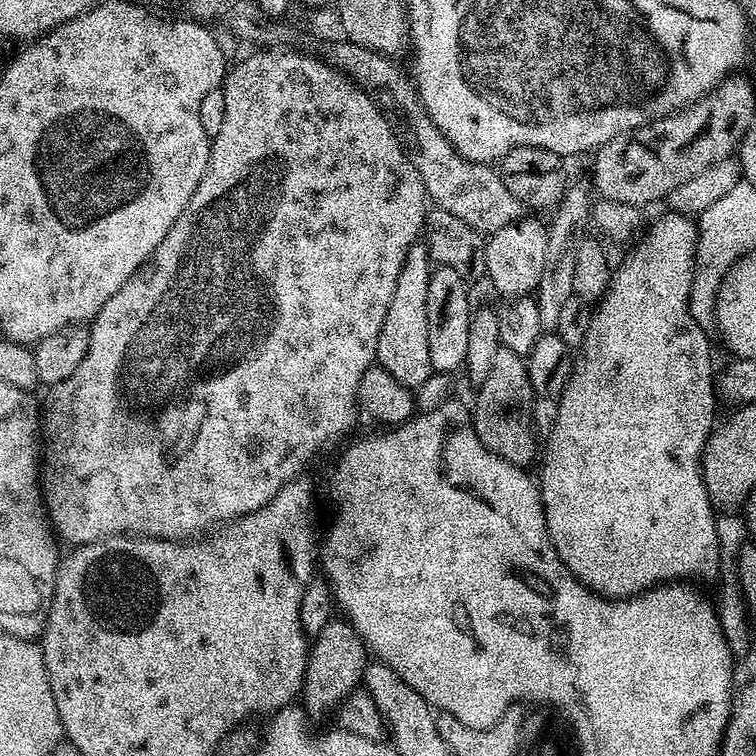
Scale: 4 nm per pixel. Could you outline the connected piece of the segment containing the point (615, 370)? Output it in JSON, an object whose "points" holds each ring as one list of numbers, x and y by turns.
{"points":[[671,210,665,211,665,216,660,216,648,228,648,237,645,238,641,244,633,243,631,245,632,253,621,262,620,265,615,265,612,273,612,280,608,283,608,289,604,292,604,296,595,305,592,317,590,318,590,330,586,330,586,338,581,342,578,351,575,353,576,365,571,365,568,381,564,387,563,392,558,397,558,418,554,422,554,430,547,434,546,441,548,441,548,449,543,449,542,460,544,456,544,465,540,468,540,476,538,475,538,487,540,490,540,500,544,504,544,517,546,518,546,526,548,533,552,539,554,550,558,554,558,558,563,564,576,575,577,580,584,583,590,591,595,592,597,596,606,596,609,598,627,598,634,596,638,592,644,591,646,588,651,588,661,582,676,582,681,578,692,578,688,576,712,576,717,575,720,567,719,558,719,542,718,534,716,533,716,519,717,513,714,511,712,499,708,496,708,491,704,485,704,474,702,471,702,457,704,455,704,447,708,441,708,437,714,431,716,420,716,400,718,401,717,393,714,391,714,372,712,376,712,348,708,345,709,333,702,325,698,323,690,314,688,309,688,299,690,298,690,290,692,289,692,272,696,268,696,242,698,239,698,224,693,217,683,216,680,212]]}

